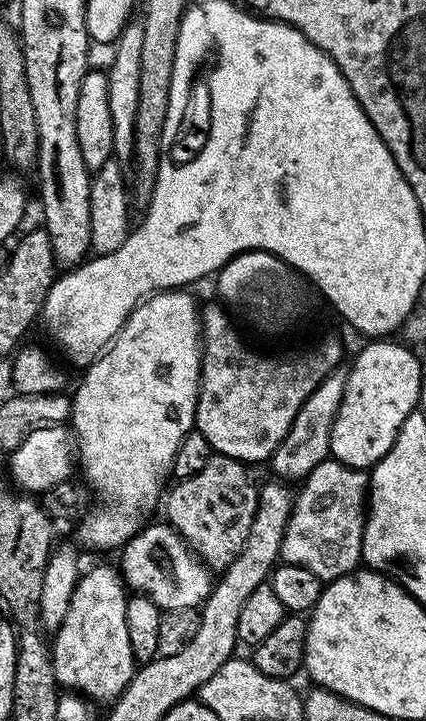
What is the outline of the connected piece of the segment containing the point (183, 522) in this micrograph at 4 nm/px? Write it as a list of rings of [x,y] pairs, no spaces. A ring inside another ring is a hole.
[[[215,454],[194,478],[173,483],[166,496],[167,523],[188,543],[189,549],[209,569],[223,570],[238,558],[254,522],[258,488],[248,477],[249,469],[240,461]]]

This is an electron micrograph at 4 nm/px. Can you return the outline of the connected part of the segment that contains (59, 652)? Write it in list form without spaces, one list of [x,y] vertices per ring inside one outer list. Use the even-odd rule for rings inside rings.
[[[100,564],[81,575],[70,598],[70,610],[66,610],[66,618],[62,618],[62,626],[50,644],[54,678],[61,689],[87,696],[93,702],[111,702],[126,690],[138,667],[126,630],[128,597],[124,577],[113,565]]]

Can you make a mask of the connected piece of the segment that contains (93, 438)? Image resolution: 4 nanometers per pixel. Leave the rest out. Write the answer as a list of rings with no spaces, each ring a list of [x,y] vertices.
[[[160,290],[141,302],[139,306],[128,315],[128,320],[121,328],[116,339],[108,345],[106,351],[99,358],[87,365],[84,381],[80,384],[76,396],[71,397],[72,415],[70,417],[70,427],[74,433],[74,444],[78,449],[78,468],[84,471],[83,479],[89,489],[94,493],[94,503],[90,511],[79,521],[80,529],[76,536],[81,540],[79,543],[85,549],[88,548],[116,548],[119,549],[125,544],[135,532],[140,531],[145,523],[144,515],[155,506],[161,503],[162,493],[172,476],[174,466],[174,454],[178,454],[178,446],[182,446],[182,438],[186,438],[188,432],[193,431],[196,423],[196,399],[200,393],[200,353],[202,351],[202,333],[200,331],[200,321],[202,319],[201,309],[196,308],[196,300],[188,290]]]

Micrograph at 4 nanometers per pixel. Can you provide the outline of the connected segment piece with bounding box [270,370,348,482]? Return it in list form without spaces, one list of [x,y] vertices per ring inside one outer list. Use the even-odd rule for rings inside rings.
[[[334,371],[320,383],[318,390],[314,390],[314,394],[310,394],[308,401],[294,418],[292,429],[286,434],[276,453],[272,455],[270,467],[272,467],[273,477],[284,482],[293,482],[292,480],[300,482],[310,474],[310,470],[314,470],[314,466],[329,459],[330,430],[334,426],[338,406],[342,406],[342,394],[347,377],[347,371]]]

